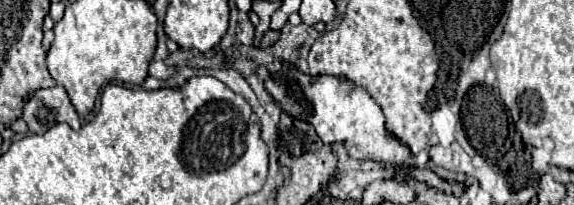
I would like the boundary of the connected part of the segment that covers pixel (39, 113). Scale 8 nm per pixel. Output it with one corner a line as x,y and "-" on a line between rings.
63,87
39,89
23,107
23,119
29,125
31,133
43,135
55,123
69,123
75,131
81,127
81,117
71,105
71,99

